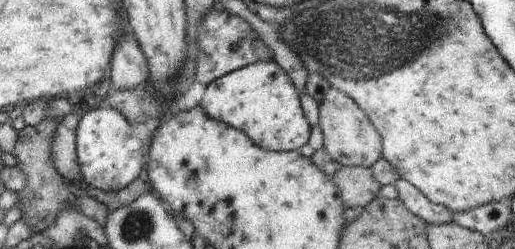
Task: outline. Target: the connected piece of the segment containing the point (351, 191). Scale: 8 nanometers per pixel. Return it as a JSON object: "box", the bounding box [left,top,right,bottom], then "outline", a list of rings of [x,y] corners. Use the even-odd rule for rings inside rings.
{"box":[334,166,382,209],"outline":[[[341,166],[334,175],[345,209],[365,207],[380,196],[382,187],[372,170],[364,166]]]}

